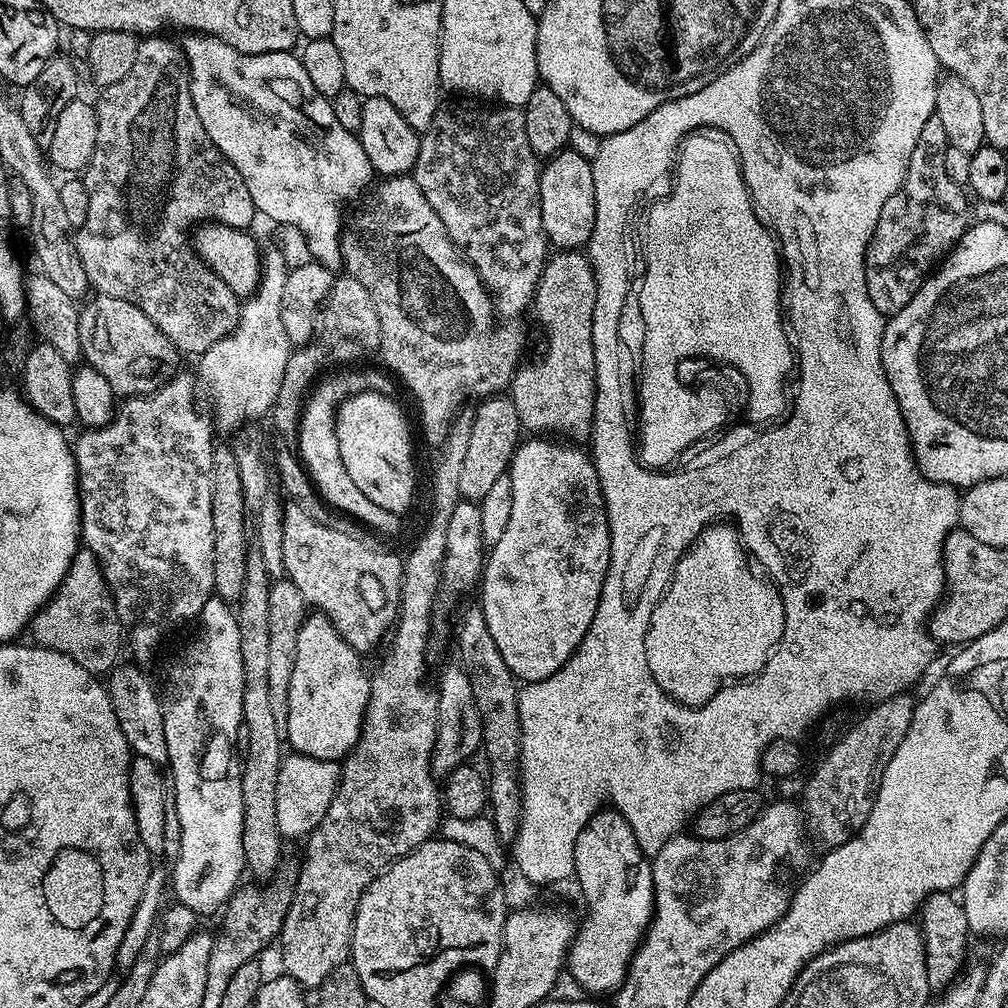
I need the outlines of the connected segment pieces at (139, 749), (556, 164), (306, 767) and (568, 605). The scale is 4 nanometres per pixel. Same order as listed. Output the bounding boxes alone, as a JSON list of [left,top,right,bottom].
[[106,662,168,765],[540,150,594,250],[275,752,341,839],[478,438,610,682]]

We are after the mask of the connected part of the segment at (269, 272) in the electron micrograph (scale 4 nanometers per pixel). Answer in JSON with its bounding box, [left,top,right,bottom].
[194,248,289,433]

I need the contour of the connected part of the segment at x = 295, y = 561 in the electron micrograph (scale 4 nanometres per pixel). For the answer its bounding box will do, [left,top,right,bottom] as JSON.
[282,502,404,656]

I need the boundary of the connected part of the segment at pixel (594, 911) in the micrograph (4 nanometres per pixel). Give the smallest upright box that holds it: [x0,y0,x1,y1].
[566,806,655,994]

